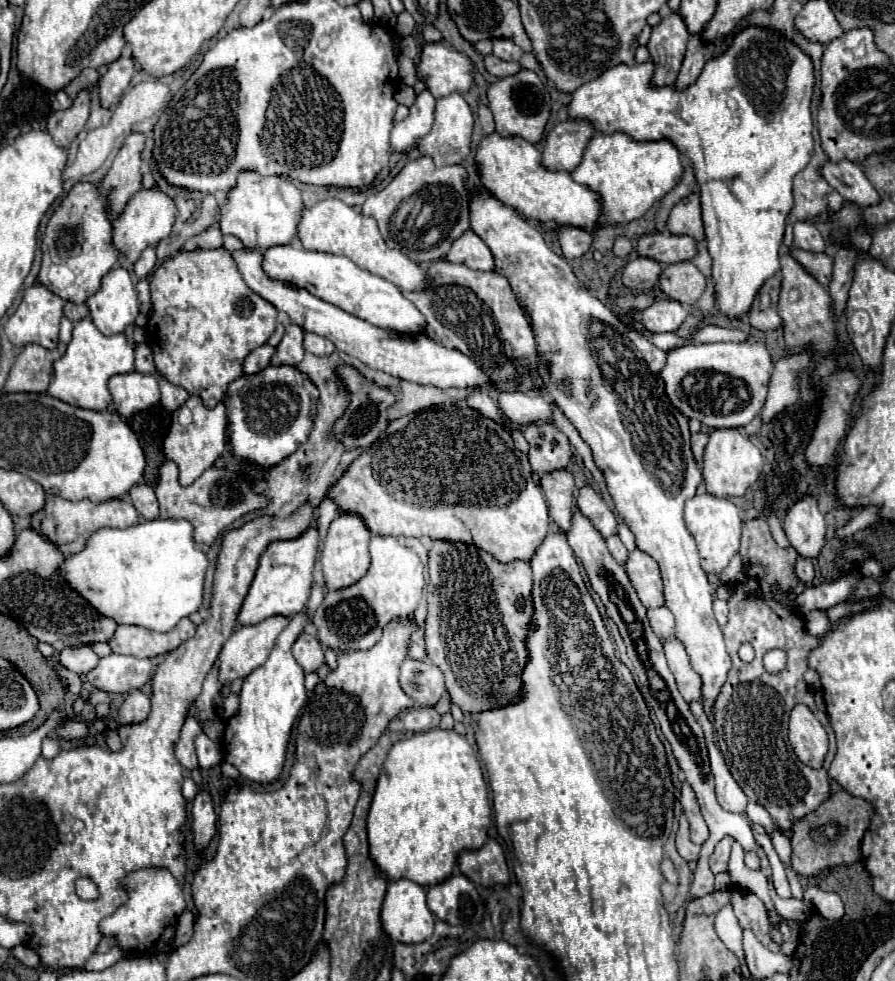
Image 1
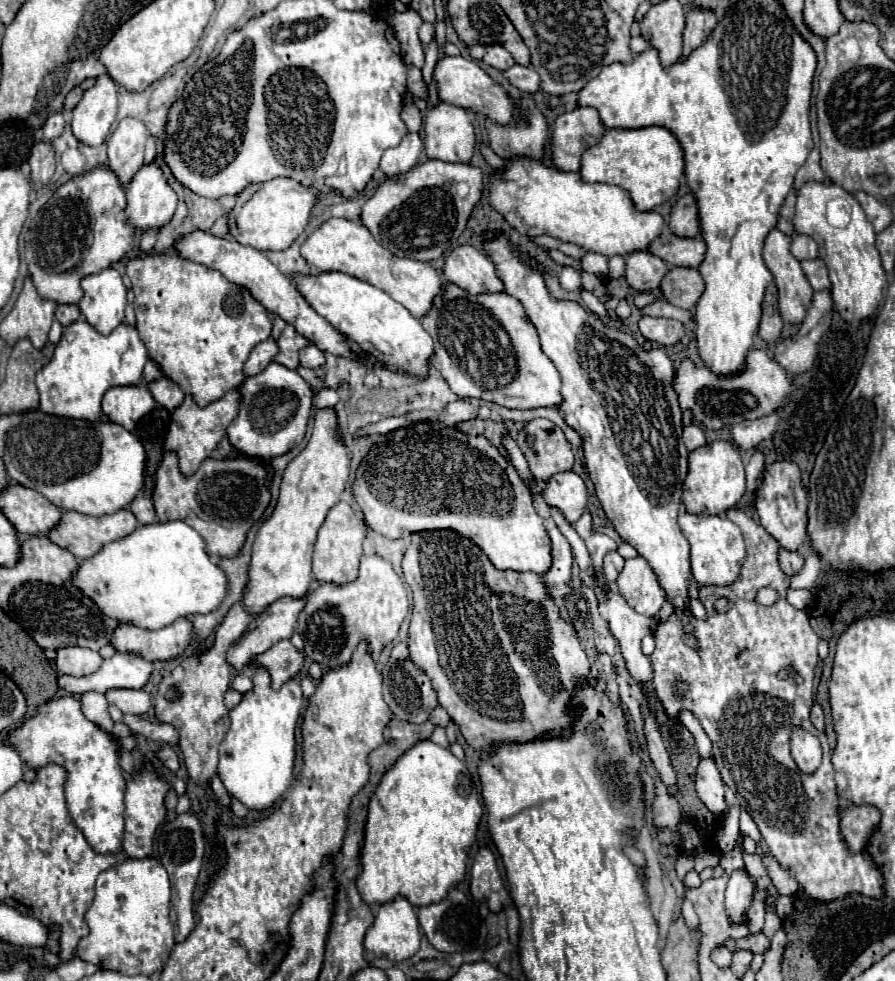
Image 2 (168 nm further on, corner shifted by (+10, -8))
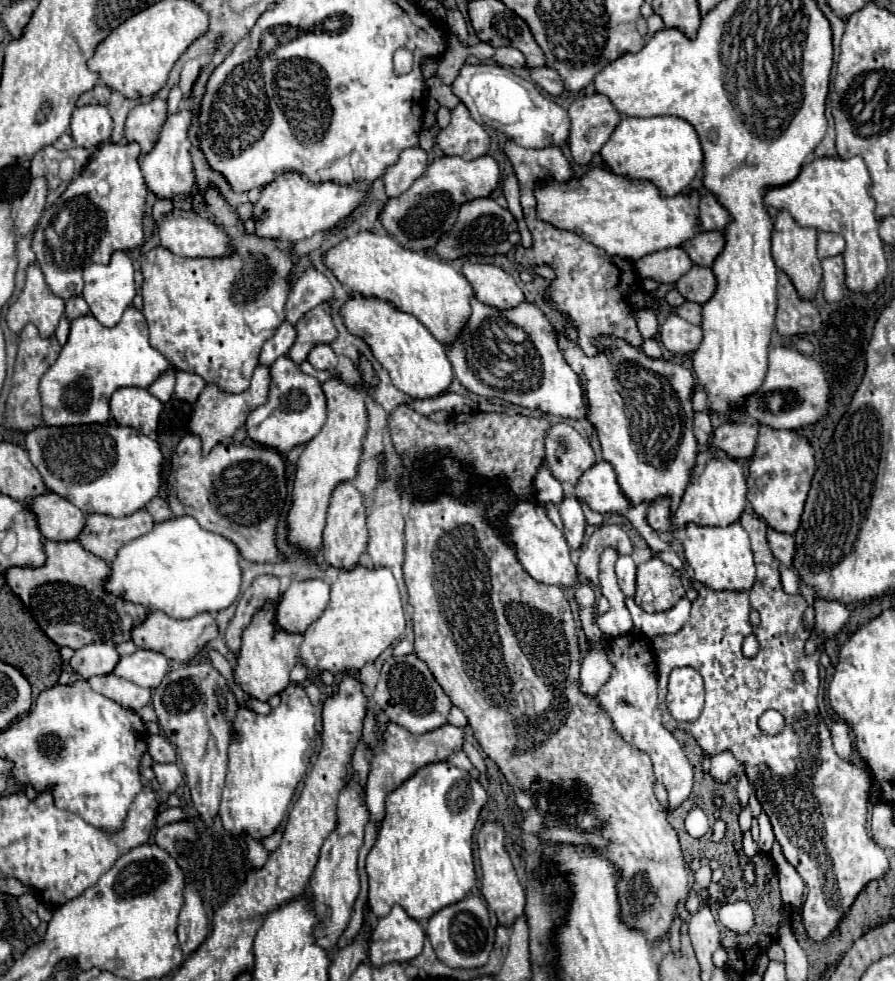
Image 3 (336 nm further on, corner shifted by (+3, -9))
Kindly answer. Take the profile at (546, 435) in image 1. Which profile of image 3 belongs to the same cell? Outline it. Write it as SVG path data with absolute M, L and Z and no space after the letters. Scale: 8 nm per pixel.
M566 423L550 427L546 435L544 465L552 471L558 481L576 485L578 477L582 477L582 473L590 469L594 461L594 449L576 429Z

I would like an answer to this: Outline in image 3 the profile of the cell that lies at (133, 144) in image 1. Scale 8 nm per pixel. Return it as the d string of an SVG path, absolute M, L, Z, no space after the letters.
M152 99L148 103L136 105L126 119L126 141L138 141L142 145L142 153L146 155L158 141L162 125L168 117L166 99Z

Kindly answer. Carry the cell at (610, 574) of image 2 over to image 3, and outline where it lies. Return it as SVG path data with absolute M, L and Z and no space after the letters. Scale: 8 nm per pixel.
M630 555L618 557L616 575L618 575L618 583L620 583L620 589L624 591L624 595L632 599L636 593L636 565Z

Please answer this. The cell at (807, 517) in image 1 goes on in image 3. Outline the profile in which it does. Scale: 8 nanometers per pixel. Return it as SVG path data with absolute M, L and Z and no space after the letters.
M770 425L758 427L756 443L758 445L750 461L750 475L748 475L748 501L752 503L756 515L764 519L768 527L792 535L800 525L804 501L816 471L814 449L808 443L808 439L798 435L796 431L770 429Z

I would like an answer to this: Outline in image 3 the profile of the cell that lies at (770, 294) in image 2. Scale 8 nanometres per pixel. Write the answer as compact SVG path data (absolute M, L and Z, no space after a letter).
M778 271L778 313L776 331L784 337L814 333L822 325L816 305L808 299L800 299L796 287L784 271Z

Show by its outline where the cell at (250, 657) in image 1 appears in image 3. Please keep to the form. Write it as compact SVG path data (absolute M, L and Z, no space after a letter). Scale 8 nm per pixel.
M322 579L292 581L276 607L276 621L290 633L304 633L328 605L330 585Z

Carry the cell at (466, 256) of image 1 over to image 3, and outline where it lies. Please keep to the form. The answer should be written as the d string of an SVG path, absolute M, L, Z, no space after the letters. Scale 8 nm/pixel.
M464 263L464 277L472 283L476 299L496 309L512 309L524 303L524 293L516 281L494 265Z

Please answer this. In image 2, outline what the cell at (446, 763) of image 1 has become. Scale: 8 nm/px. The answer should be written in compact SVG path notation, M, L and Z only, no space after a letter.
M421 740L411 746L383 774L375 794L369 800L365 838L359 856L363 868L357 878L361 898L367 904L385 904L401 894L411 900L413 906L427 906L443 900L447 890L465 878L467 850L475 842L481 814L483 810L471 784L469 770L457 756L451 754L451 750L441 748L431 740Z

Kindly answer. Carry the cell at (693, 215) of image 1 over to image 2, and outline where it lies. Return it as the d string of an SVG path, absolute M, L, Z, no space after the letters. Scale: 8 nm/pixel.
M693 194L679 198L673 204L669 216L669 230L681 238L695 238L699 236L699 218L697 218L697 202Z

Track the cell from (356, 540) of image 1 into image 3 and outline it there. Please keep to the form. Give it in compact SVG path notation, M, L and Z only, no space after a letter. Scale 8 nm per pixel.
M350 481L338 483L330 497L328 519L326 519L326 527L324 527L324 543L322 543L324 559L332 567L354 569L360 555L366 551L366 545L368 545L368 529L366 529L366 513L364 513L362 493Z

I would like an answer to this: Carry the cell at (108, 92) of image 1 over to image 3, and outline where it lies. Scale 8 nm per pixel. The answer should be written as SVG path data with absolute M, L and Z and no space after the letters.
M102 105L76 107L70 119L70 135L78 147L96 147L110 139L112 117Z

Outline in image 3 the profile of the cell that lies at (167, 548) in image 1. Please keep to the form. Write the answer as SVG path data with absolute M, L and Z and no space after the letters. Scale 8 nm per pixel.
M174 517L156 523L150 533L118 551L106 591L122 591L122 599L164 611L174 619L190 619L202 611L216 613L232 605L240 593L240 559L230 539L202 529L194 517Z

